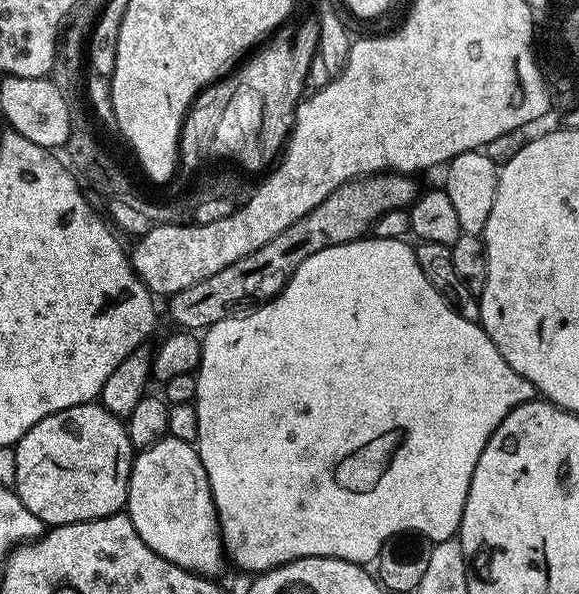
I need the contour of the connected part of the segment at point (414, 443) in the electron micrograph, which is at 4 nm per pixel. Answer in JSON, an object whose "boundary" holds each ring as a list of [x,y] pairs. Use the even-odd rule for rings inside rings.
{"boundary":[[[375,237],[355,239],[353,243],[347,243],[346,245],[334,245],[330,249],[322,249],[322,253],[314,253],[314,257],[306,257],[306,261],[302,261],[302,265],[298,265],[296,272],[289,277],[288,283],[280,290],[280,294],[275,299],[261,302],[259,306],[247,313],[233,315],[207,328],[202,335],[200,365],[194,376],[196,378],[194,402],[198,413],[198,437],[194,446],[202,457],[202,465],[206,469],[206,477],[210,481],[210,489],[220,522],[220,536],[224,542],[224,553],[231,562],[233,559],[242,570],[252,571],[251,573],[269,571],[275,567],[286,565],[290,561],[298,561],[306,557],[330,557],[331,559],[368,565],[379,559],[381,549],[389,541],[395,540],[405,533],[415,533],[428,541],[453,538],[459,532],[466,497],[470,489],[470,477],[474,477],[474,469],[478,465],[478,457],[482,457],[482,449],[486,449],[486,441],[490,441],[494,429],[498,429],[500,422],[516,406],[531,401],[538,395],[536,387],[530,385],[526,381],[526,377],[514,373],[514,369],[510,369],[510,365],[506,365],[502,353],[498,353],[494,341],[490,341],[490,337],[484,332],[484,328],[474,321],[466,321],[466,317],[459,315],[441,297],[438,289],[434,289],[434,285],[430,285],[430,281],[426,281],[426,273],[422,273],[422,269],[418,266],[416,252],[411,242],[408,244],[408,241],[404,239],[377,239]]]}

